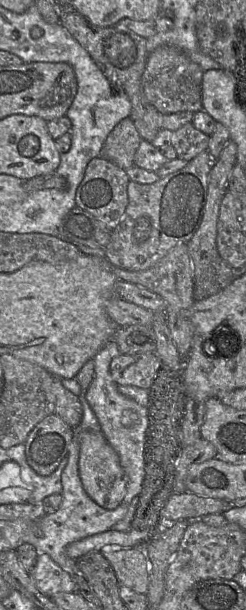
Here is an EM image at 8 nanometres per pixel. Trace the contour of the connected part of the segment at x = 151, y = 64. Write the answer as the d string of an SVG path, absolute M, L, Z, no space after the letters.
M162 45L151 52L142 76L142 89L146 100L162 114L197 112L202 106L202 79L204 71L199 64L180 48Z

